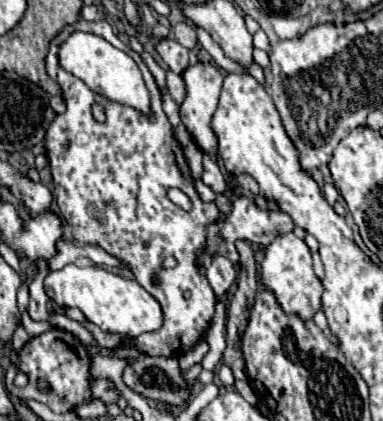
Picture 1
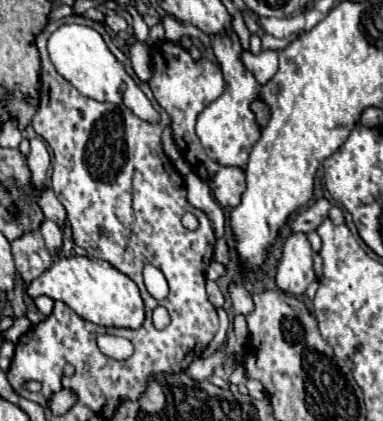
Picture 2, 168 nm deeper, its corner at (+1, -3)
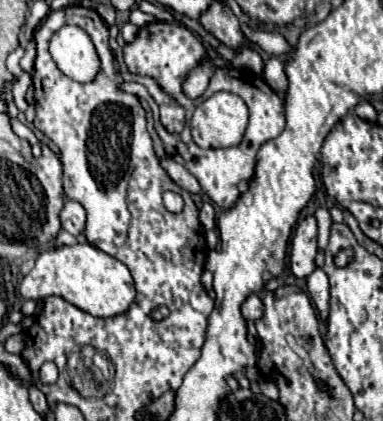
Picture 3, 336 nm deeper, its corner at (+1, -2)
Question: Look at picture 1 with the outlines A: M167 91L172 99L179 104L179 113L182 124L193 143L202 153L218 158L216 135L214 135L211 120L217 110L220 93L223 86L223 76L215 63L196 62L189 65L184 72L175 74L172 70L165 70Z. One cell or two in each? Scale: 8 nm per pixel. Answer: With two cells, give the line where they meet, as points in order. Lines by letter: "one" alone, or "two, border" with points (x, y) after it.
A: two, border (181, 75), (184, 95), (179, 104)

